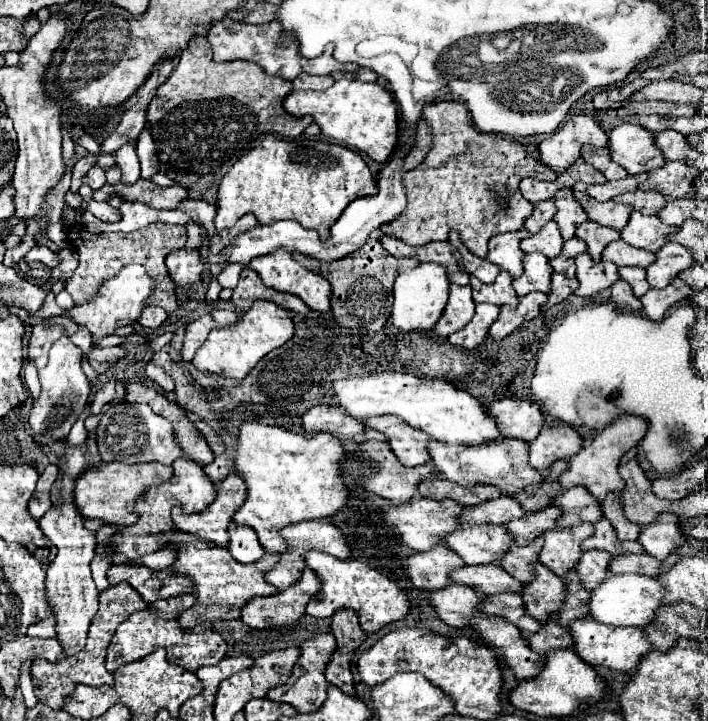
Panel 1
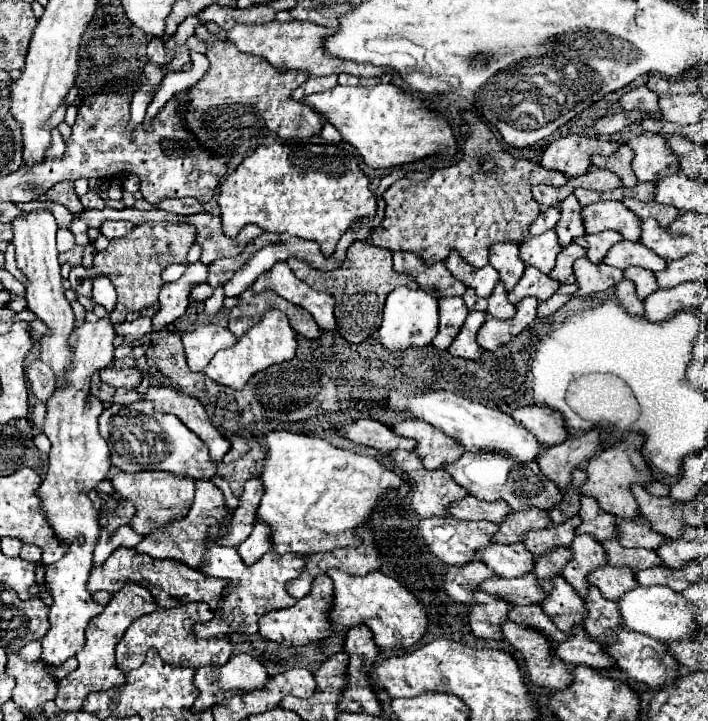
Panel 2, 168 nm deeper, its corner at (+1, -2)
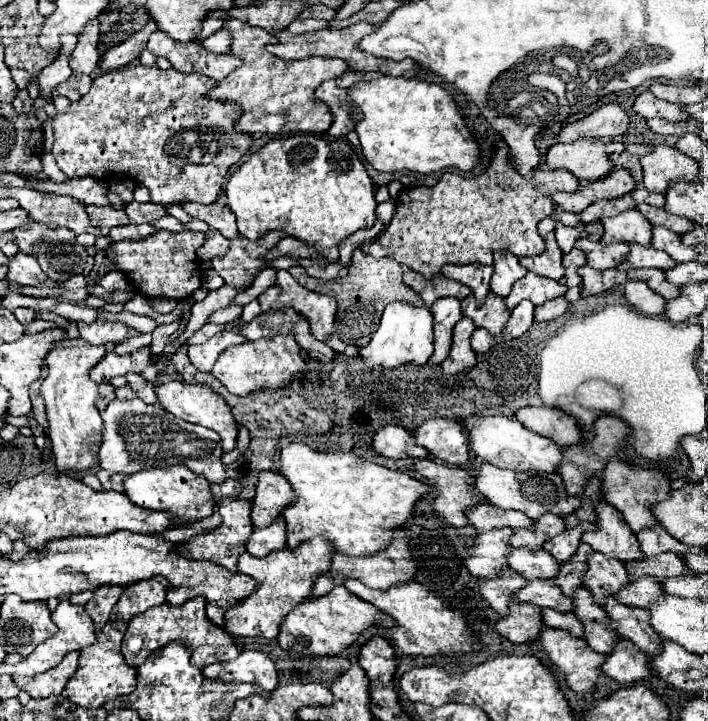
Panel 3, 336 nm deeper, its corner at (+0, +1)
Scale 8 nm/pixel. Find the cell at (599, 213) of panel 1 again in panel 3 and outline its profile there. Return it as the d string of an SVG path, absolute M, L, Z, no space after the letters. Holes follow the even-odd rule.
M625 210L613 218L601 218L605 228L601 242L637 242L643 246L651 244L651 224L639 210Z

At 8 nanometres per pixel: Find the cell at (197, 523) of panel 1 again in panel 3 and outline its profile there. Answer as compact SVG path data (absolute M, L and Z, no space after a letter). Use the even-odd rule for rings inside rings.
M261 472L251 510L253 526L269 526L281 514L281 508L289 504L289 500L293 500L293 488L289 488L289 482L277 472Z

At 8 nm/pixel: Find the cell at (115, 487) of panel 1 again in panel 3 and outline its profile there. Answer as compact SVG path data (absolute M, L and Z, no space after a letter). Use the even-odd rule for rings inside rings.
M187 466L151 468L151 470L141 470L141 472L129 474L123 480L123 488L133 504L137 504L141 508L149 508L149 510L163 510L181 522L203 520L203 518L211 516L215 510L209 482L205 478L193 476L193 472Z

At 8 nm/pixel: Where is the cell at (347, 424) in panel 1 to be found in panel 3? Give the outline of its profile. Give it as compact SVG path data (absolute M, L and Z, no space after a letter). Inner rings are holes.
M383 426L381 430L377 430L373 436L373 448L381 456L389 456L389 458L425 458L429 456L429 452L413 440L413 434L401 426Z

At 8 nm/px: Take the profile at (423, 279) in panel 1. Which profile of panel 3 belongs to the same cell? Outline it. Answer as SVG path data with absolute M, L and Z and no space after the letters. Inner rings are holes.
M395 300L387 304L381 324L377 332L373 334L371 342L359 350L359 354L365 358L367 366L383 366L383 368L395 368L407 362L413 364L425 364L433 354L433 314L429 306L413 306L411 302Z

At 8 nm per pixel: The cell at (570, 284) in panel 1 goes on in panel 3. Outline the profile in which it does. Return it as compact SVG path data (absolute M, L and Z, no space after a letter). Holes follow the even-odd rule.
M557 296L557 298L553 298L553 300L549 300L549 302L545 302L545 304L535 308L535 320L537 322L553 320L553 318L561 316L567 310L567 306L569 306L567 298L565 296Z

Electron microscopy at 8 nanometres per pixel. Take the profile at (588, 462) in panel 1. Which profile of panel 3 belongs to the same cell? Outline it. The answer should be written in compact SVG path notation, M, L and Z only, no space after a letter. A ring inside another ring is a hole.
M613 458L607 462L603 474L601 474L601 482L603 482L603 498L607 504L615 506L625 522L629 524L629 528L633 532L639 532L643 526L649 526L649 524L657 524L657 520L653 518L649 506L659 502L659 500L665 500L669 498L669 492L671 492L671 482L659 472L659 470L653 470L653 468L639 468L639 466L631 466L619 458Z

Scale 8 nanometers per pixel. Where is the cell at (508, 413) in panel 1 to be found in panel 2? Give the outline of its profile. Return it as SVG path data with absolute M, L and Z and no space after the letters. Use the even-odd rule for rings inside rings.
M520 407L512 411L512 419L526 427L546 447L558 445L568 437L562 415L550 407Z

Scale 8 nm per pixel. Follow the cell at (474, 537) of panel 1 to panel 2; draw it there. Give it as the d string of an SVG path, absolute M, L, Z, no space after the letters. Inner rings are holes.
M492 543L478 553L478 559L494 569L500 577L518 577L532 573L534 555L524 547L524 543L498 545Z

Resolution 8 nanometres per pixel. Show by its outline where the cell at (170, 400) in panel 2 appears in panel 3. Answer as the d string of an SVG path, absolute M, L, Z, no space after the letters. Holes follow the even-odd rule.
M171 380L171 382L155 386L155 394L157 394L157 402L161 404L161 408L171 412L173 416L177 416L177 418L181 418L185 422L199 424L199 426L215 430L221 436L225 452L235 448L235 442L237 442L237 422L235 422L229 406L225 404L225 400L221 396L217 396L211 388L205 388L201 384L199 386L191 386L191 384L179 382L179 380Z

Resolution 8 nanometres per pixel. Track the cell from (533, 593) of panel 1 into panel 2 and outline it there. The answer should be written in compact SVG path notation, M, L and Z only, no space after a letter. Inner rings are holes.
M554 577L552 583L554 591L546 595L542 609L552 617L560 631L574 631L584 623L584 601L576 595L574 587L564 577Z

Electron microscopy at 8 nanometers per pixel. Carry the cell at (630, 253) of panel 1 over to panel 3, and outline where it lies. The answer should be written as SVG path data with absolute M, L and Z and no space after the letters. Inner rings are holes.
M631 244L631 250L625 260L625 268L659 268L669 270L675 266L675 260L669 258L669 254L655 250L653 246L641 246Z

